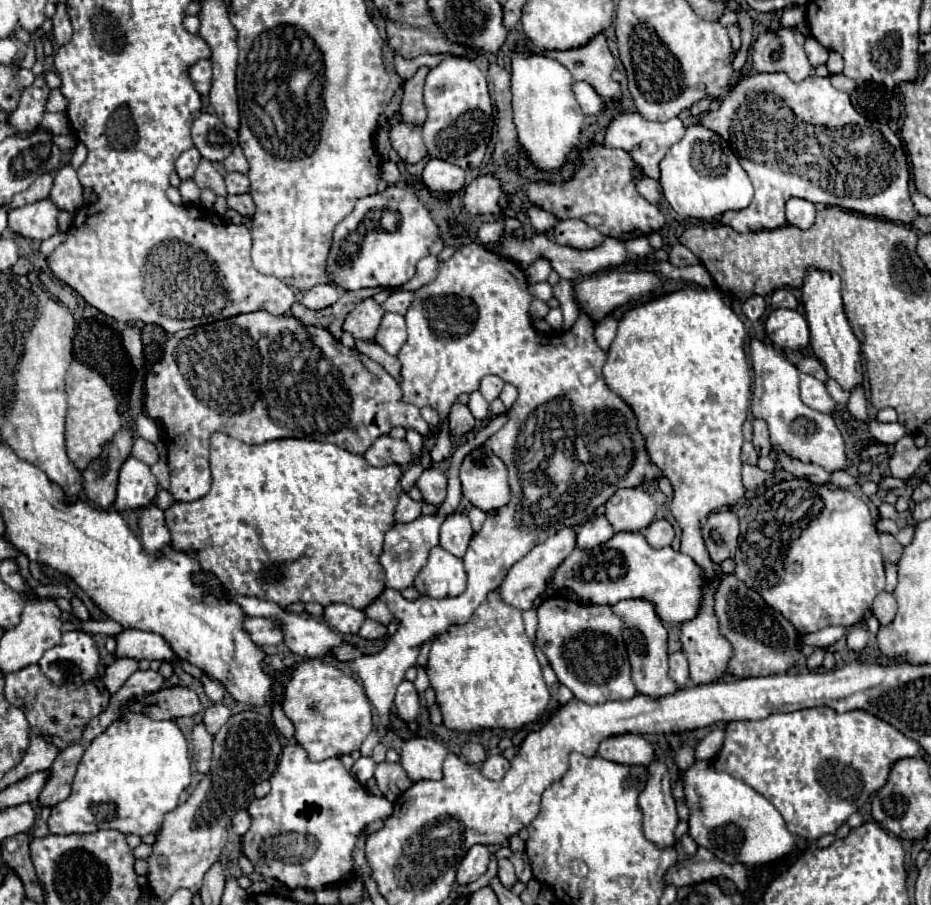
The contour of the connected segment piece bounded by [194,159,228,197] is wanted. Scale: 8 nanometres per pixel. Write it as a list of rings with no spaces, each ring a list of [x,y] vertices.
[[[200,161],[198,169],[196,169],[196,177],[194,177],[194,183],[200,187],[200,189],[214,189],[220,197],[226,197],[226,185],[224,185],[224,179],[222,175],[214,169],[214,165],[210,161]]]

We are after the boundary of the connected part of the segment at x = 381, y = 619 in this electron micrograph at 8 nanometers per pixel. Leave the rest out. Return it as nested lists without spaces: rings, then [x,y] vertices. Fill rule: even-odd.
[[[374,601],[372,605],[368,605],[366,609],[364,609],[364,613],[366,613],[366,617],[368,619],[372,619],[372,621],[376,621],[376,623],[380,623],[380,625],[384,625],[384,627],[388,627],[390,623],[392,623],[392,613],[388,611],[388,607],[386,607],[386,603],[384,601]]]

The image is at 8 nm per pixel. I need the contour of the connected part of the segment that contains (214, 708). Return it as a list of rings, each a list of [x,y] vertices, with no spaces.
[[[214,703],[204,713],[204,725],[214,735],[228,721],[228,717],[230,717],[230,709],[226,709],[226,706],[222,703]]]

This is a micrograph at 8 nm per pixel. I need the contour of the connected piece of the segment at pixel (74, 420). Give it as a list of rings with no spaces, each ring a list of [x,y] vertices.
[[[72,361],[66,373],[66,393],[68,393],[68,413],[66,413],[66,451],[76,469],[84,469],[92,457],[102,453],[102,445],[122,427],[118,415],[118,401],[104,381],[104,377],[88,369],[86,365]]]

